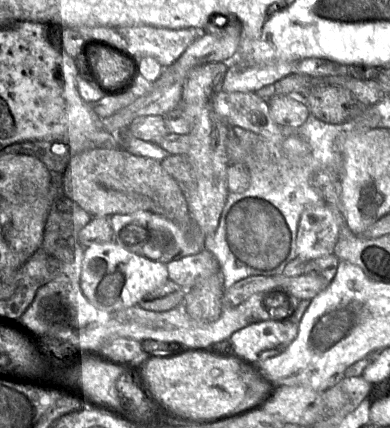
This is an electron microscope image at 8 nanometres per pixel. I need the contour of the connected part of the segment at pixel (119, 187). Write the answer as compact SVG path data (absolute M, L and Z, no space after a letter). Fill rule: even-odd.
M97 147L74 155L62 174L62 195L74 201L92 217L132 214L149 211L159 214L176 224L187 224L190 219L188 205L178 183L162 167L161 162L136 156L121 147Z

